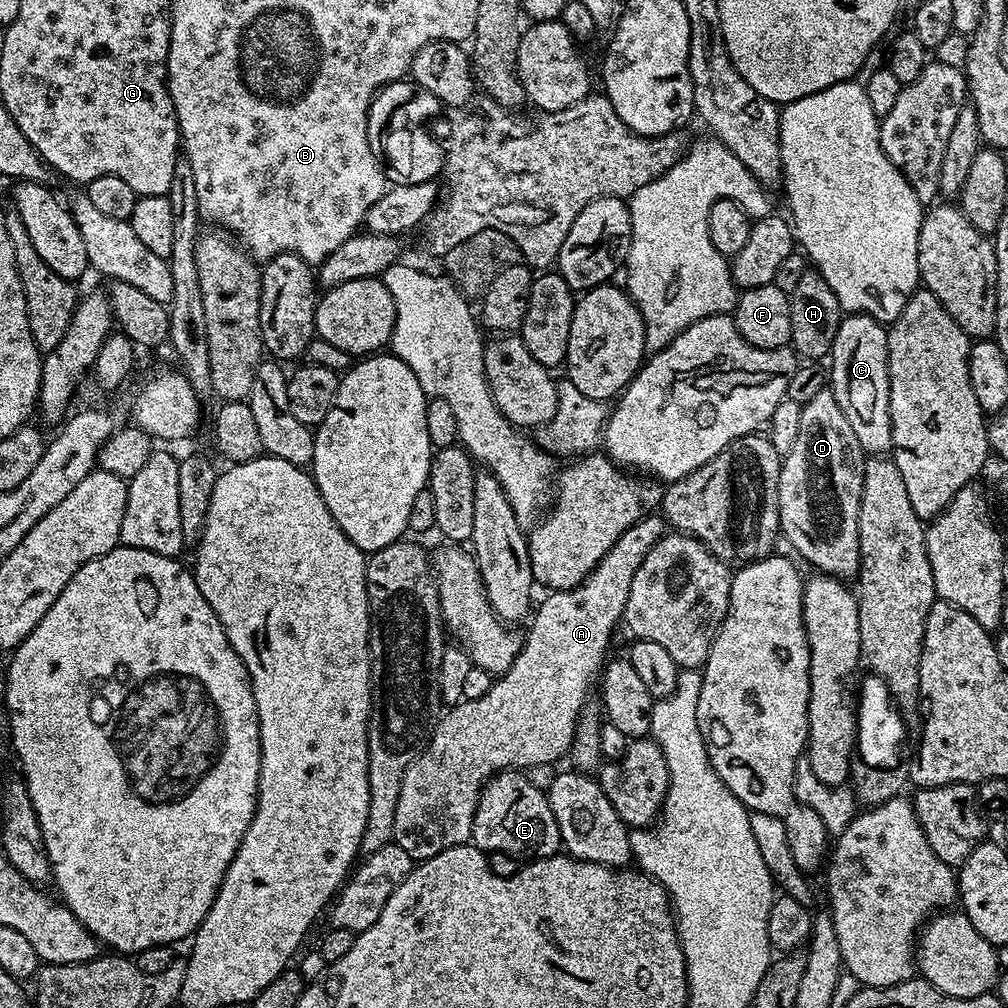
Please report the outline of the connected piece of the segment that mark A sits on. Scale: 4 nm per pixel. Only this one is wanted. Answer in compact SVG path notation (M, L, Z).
M649 514L644 516L634 526L630 526L630 530L626 530L626 534L622 534L622 538L618 538L618 542L614 542L614 546L610 546L610 550L602 558L602 562L598 562L596 569L590 573L581 584L574 586L573 588L562 588L549 591L547 593L548 597L546 597L541 604L539 601L538 607L535 609L534 615L531 617L530 623L527 625L527 627L529 626L528 636L526 632L526 635L522 640L520 653L514 658L510 670L503 673L492 684L490 690L488 690L486 694L478 699L464 699L459 704L451 705L437 719L437 724L433 728L432 736L425 745L424 751L417 756L415 762L407 768L406 774L403 775L401 793L398 796L398 809L394 810L393 843L402 846L402 848L410 854L413 861L419 862L421 860L429 860L429 858L441 853L442 850L453 848L456 845L465 844L471 839L473 816L476 813L477 802L480 800L480 792L484 787L484 783L489 777L496 775L497 772L525 770L538 764L548 763L555 765L564 755L569 755L572 741L576 738L576 723L580 721L581 715L586 708L584 703L588 700L588 691L590 691L591 688L593 691L594 681L601 675L602 669L606 663L606 657L609 655L609 653L607 654L608 643L612 640L612 631L615 630L616 624L618 628L618 625L624 619L626 598L630 598L630 582L634 578L634 574L638 574L638 566L642 566L642 562L646 558L648 551L650 551L650 549L652 549L653 546L665 536L665 534L666 521L663 515Z

